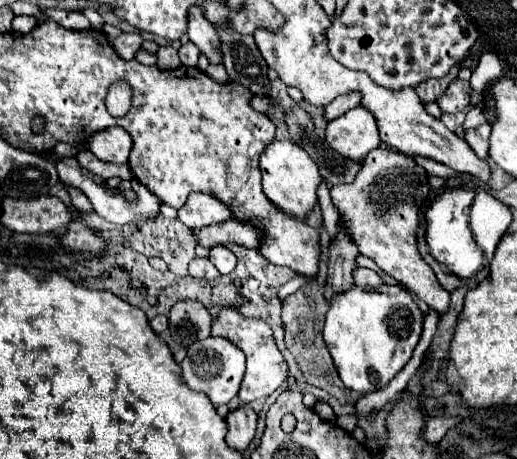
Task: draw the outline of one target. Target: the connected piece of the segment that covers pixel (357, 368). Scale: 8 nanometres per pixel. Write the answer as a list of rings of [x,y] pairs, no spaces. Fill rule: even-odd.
[[[355,286],[351,292],[331,298],[323,336],[343,384],[349,390],[369,394],[385,388],[411,360],[421,338],[421,330],[423,314],[407,290],[399,286],[385,286],[385,290],[379,292]]]

